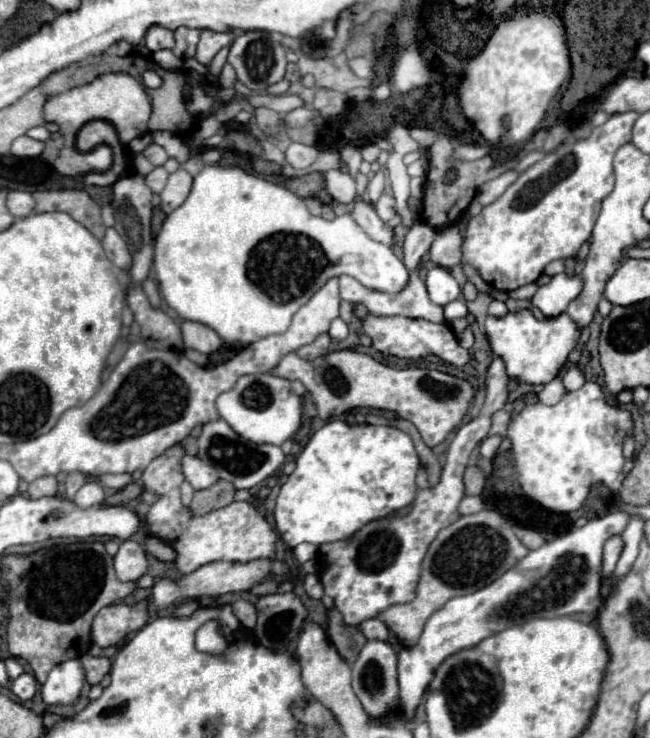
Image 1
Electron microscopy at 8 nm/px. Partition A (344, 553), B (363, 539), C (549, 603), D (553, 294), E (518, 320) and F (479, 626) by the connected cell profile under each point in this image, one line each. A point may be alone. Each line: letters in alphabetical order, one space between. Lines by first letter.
A B
C F
D
E

